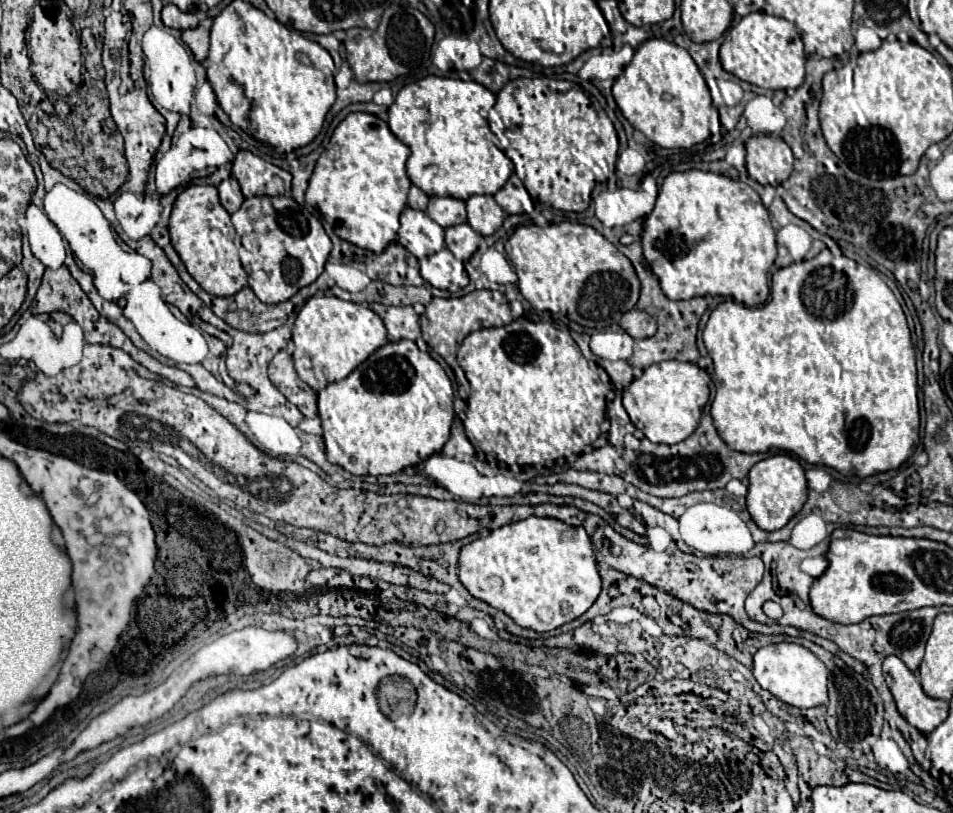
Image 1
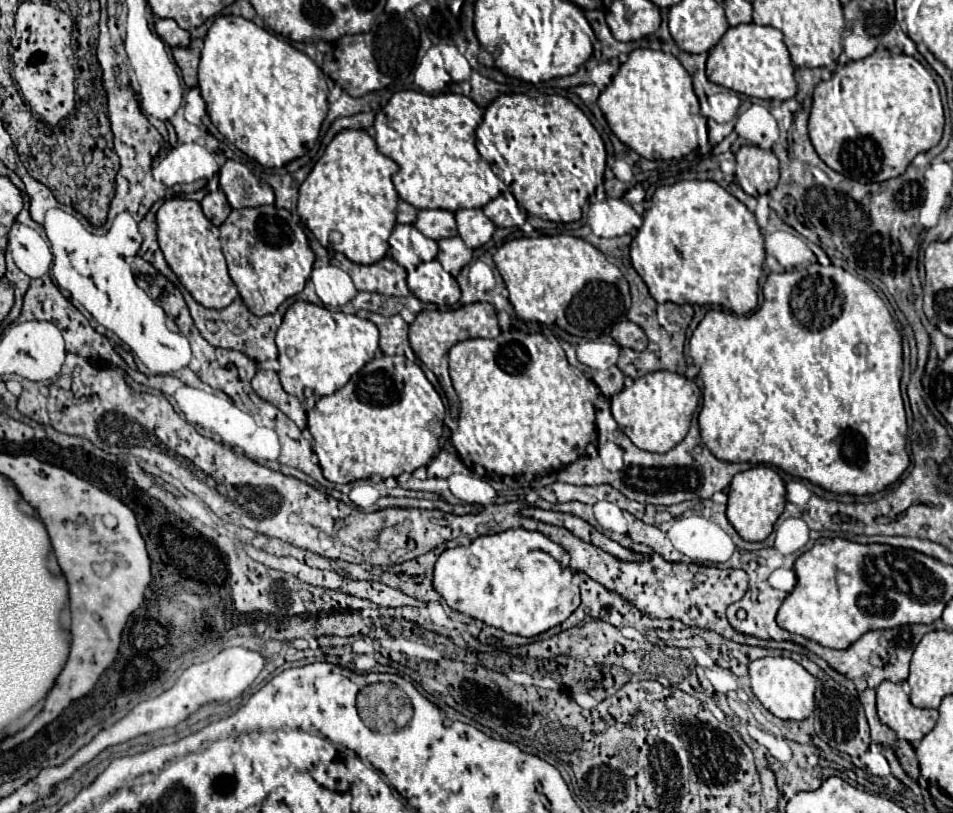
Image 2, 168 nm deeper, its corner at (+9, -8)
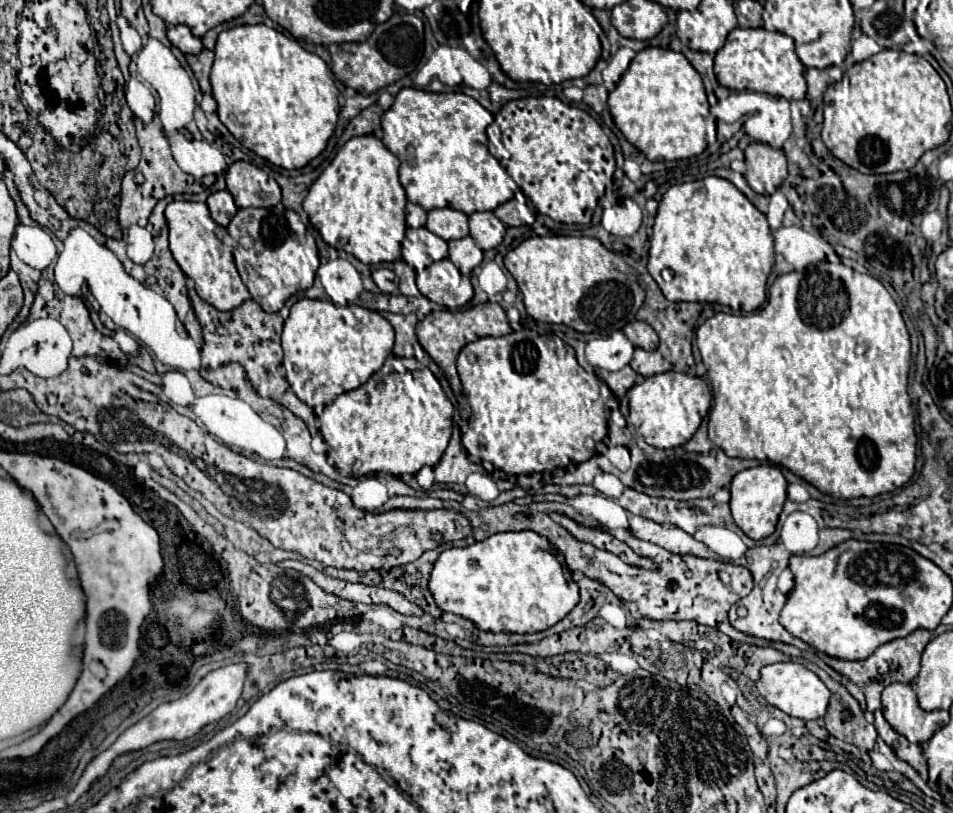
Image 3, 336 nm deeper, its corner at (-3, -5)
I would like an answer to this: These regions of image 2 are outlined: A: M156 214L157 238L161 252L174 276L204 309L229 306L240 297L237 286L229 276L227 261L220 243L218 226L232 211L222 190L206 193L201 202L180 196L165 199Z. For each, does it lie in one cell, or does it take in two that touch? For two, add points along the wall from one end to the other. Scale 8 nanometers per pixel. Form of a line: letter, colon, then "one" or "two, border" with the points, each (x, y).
A: two, border (200, 202), (202, 212), (217, 227)

